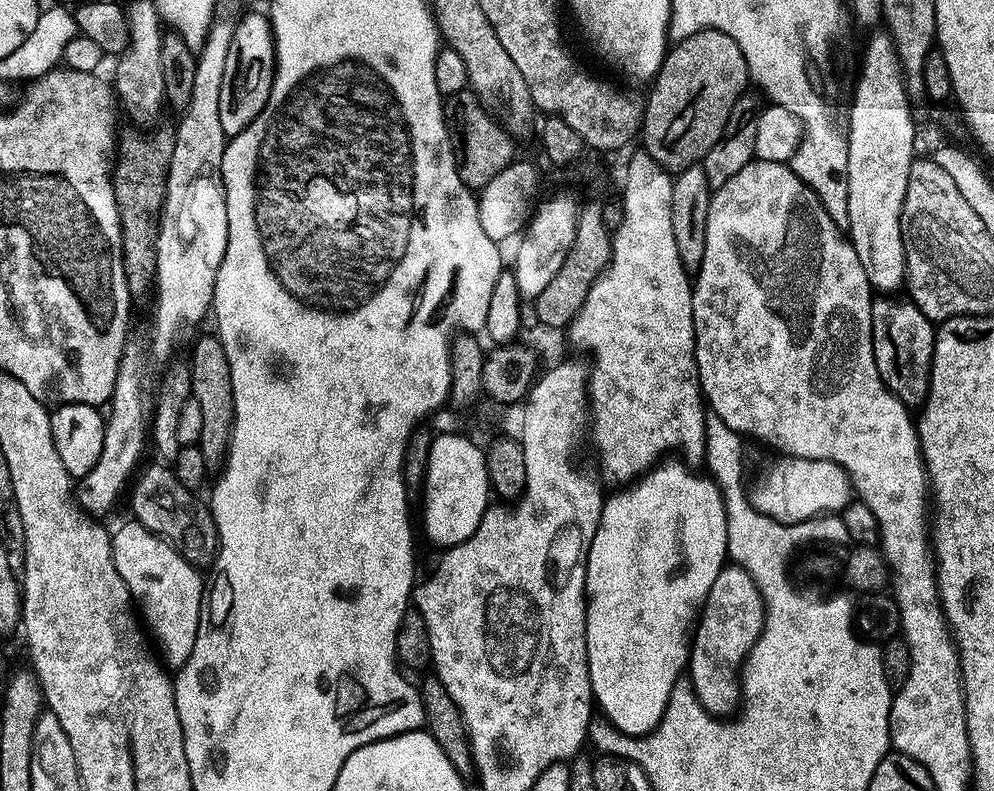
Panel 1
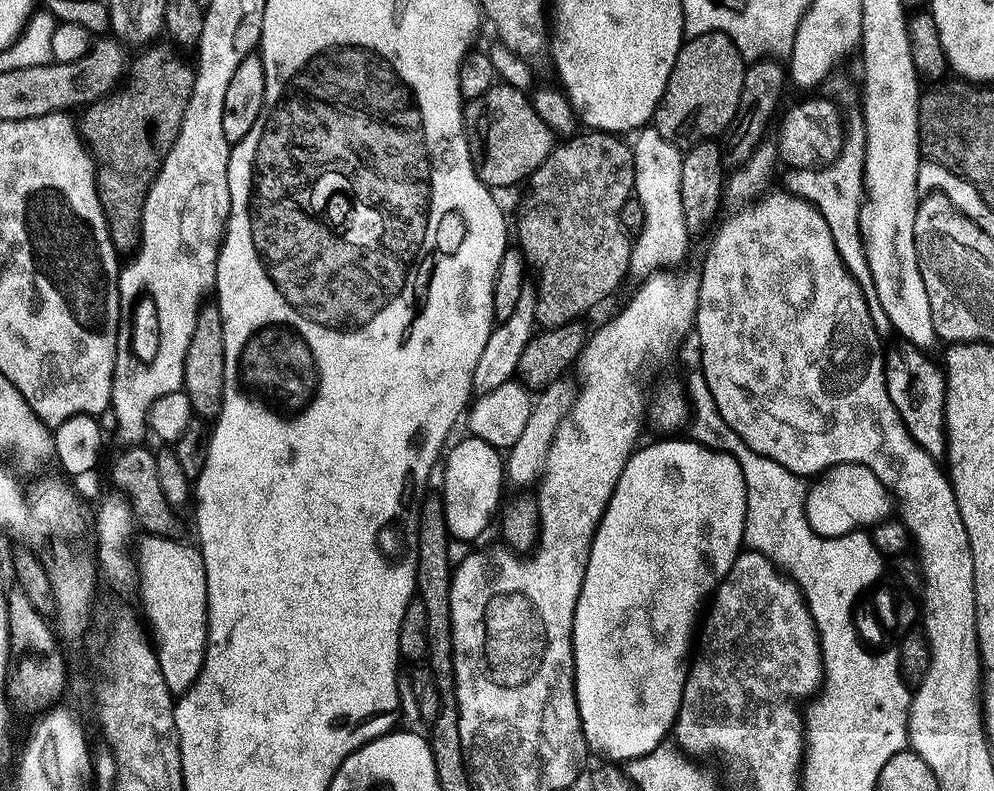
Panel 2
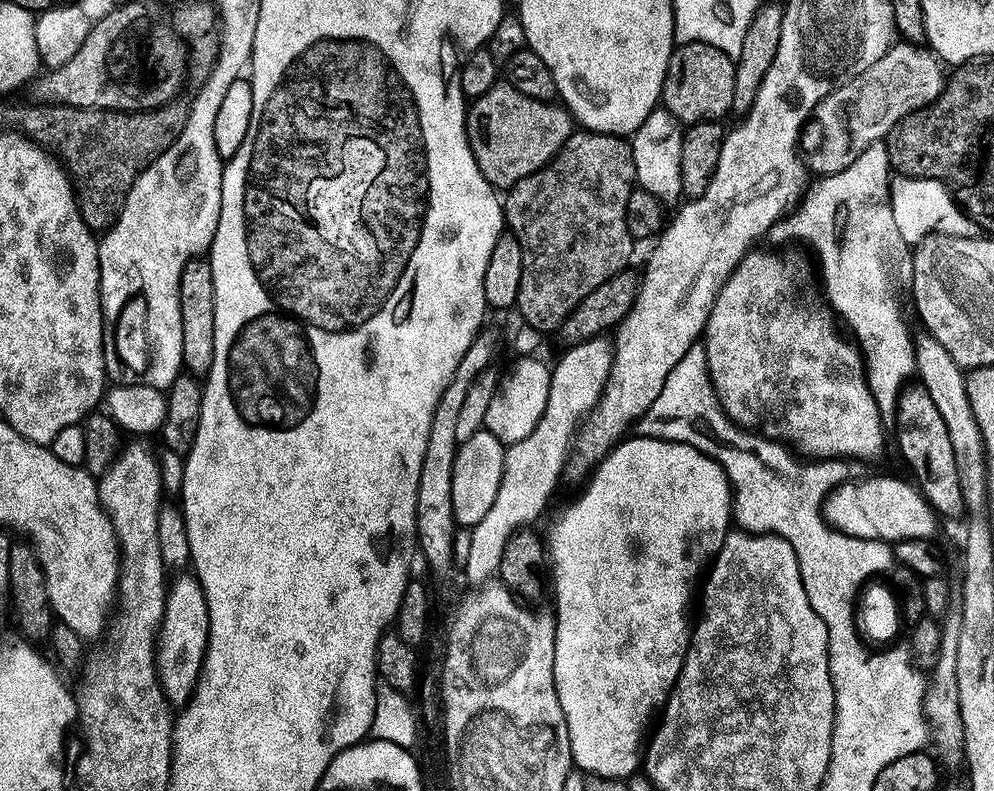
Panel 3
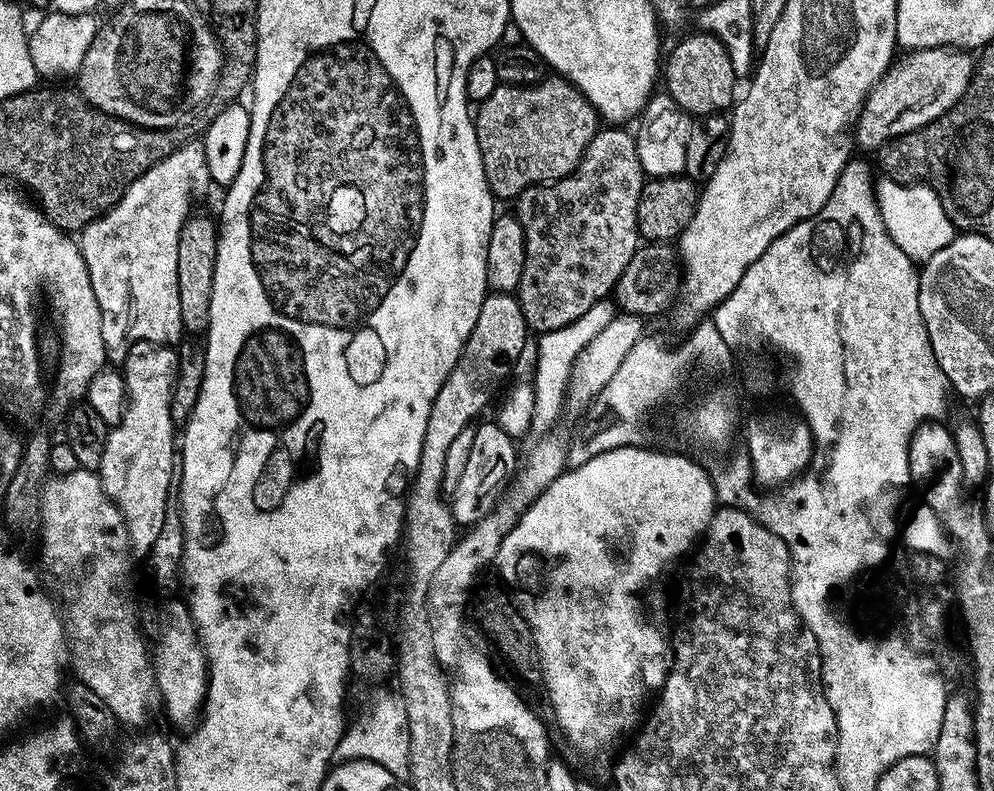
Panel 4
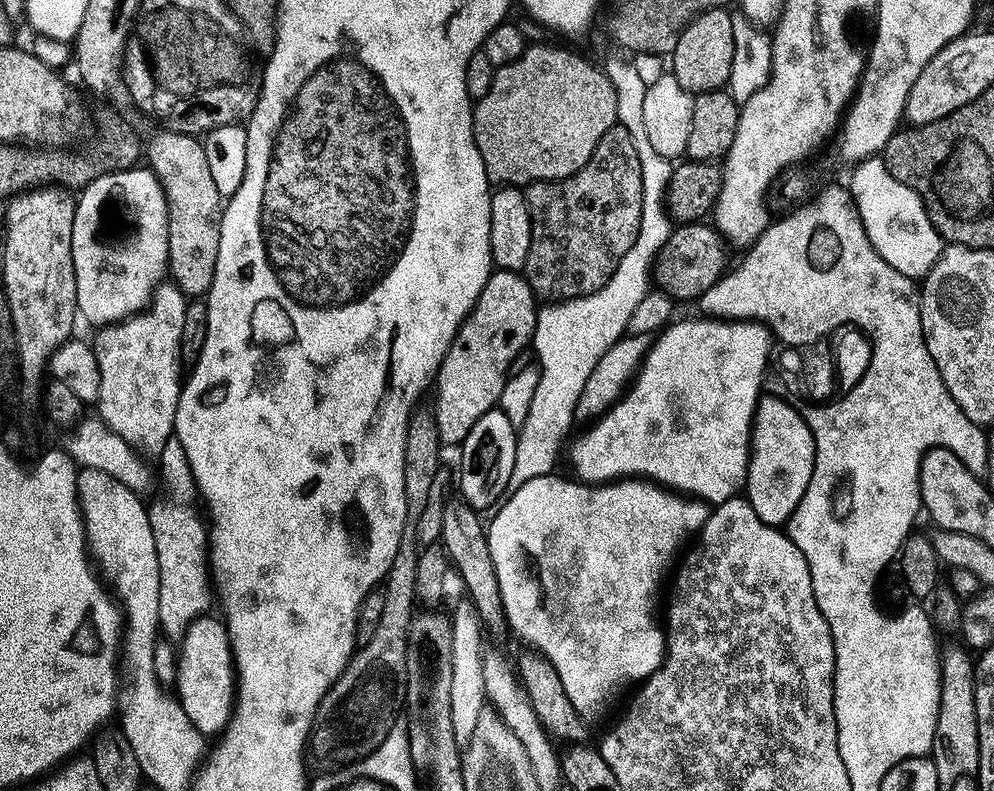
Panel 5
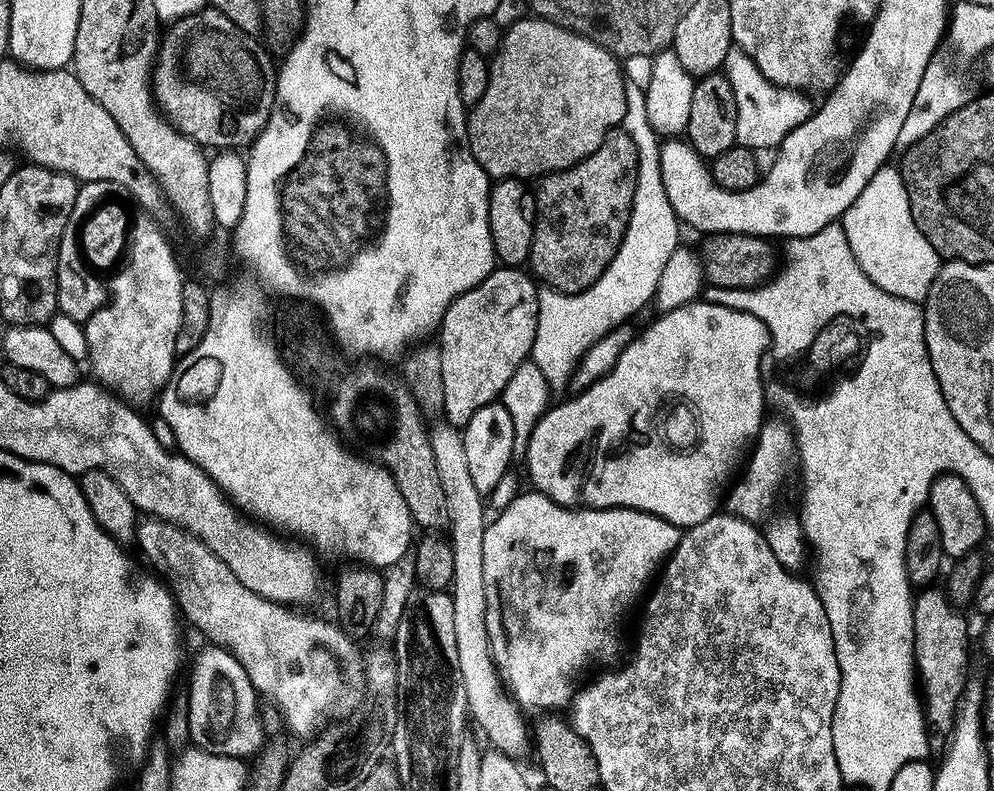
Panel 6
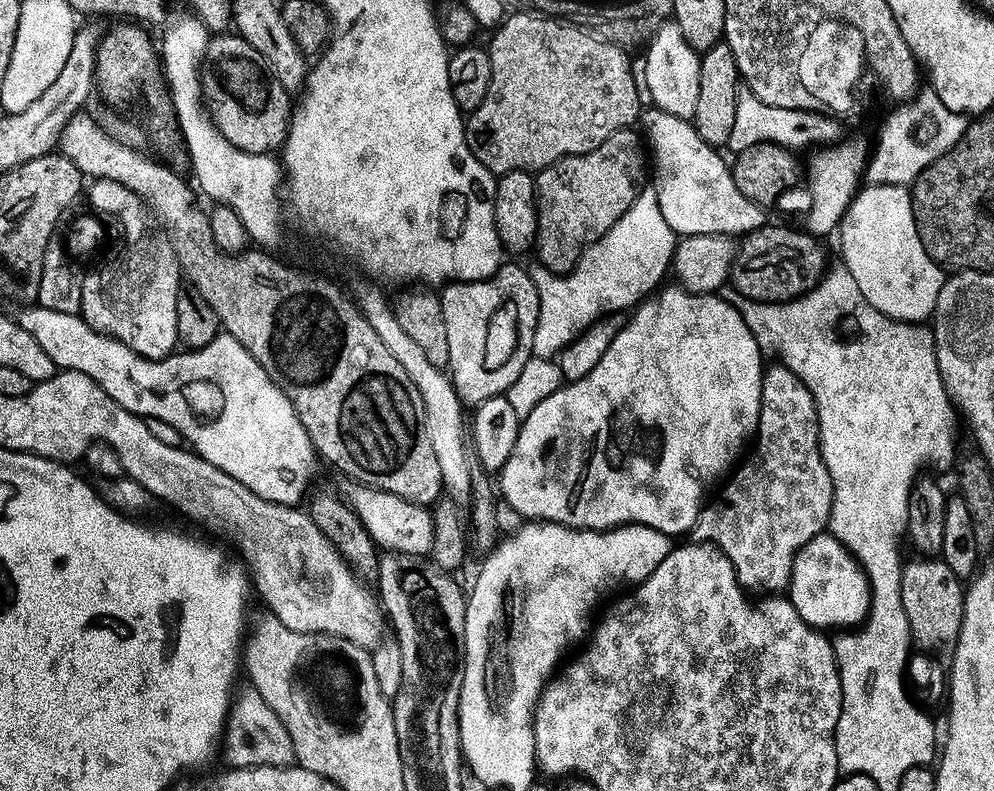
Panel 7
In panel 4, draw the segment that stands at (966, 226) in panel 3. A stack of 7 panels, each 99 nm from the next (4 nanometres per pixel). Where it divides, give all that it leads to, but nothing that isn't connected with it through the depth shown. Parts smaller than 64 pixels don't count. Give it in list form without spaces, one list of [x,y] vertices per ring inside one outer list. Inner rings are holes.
[[[887,178],[877,179],[874,187],[884,229],[913,262],[929,260],[942,250],[942,246],[956,239],[958,230],[950,222],[933,188],[925,188],[922,184],[899,184]]]

